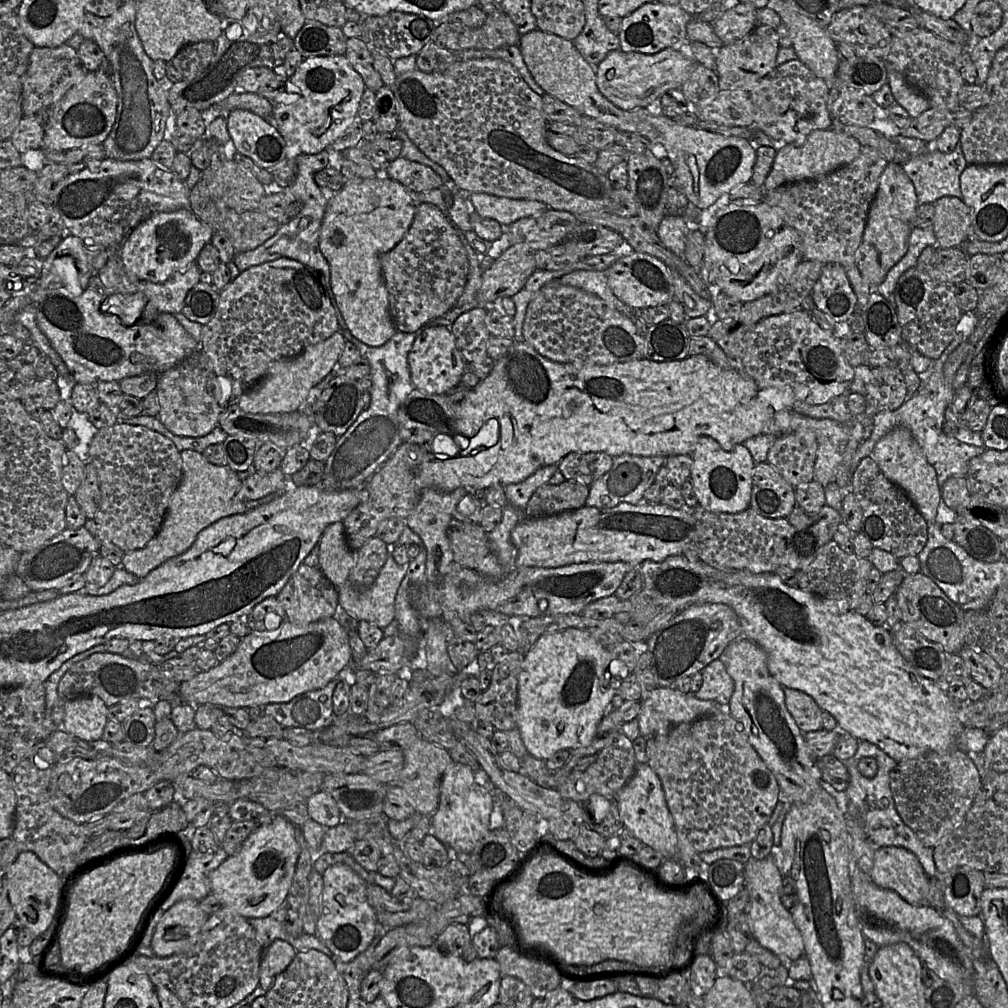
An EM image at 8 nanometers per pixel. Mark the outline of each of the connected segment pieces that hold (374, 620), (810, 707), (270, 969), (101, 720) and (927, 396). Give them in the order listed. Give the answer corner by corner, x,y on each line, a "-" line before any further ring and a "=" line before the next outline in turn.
391,554
387,556
374,583
365,590
359,590
350,581
346,581
337,588
338,604
358,621
365,620
384,629
395,618
395,600
398,589
406,575
408,564
399,565
=
783,687
785,706
797,727
803,732
823,729
822,710
806,693
=
276,939
263,951
260,961
259,985
267,991
275,977
284,971
296,955
296,950
286,941
=
97,696
64,699
65,716
62,729
84,741
102,739
108,722
108,707
=
967,311
967,312
964,312
958,325
957,325
957,328
956,328
956,333
955,333
955,337
952,339
952,341
949,343
949,345
946,347
946,349
942,352
942,354
940,355
939,358
937,358
936,360
933,360
923,354
921,354
919,351
917,351
915,348
910,348
909,347
909,351
910,351
910,355
911,355
911,367
912,369
919,375
919,378
920,378
920,381
921,381
921,385
917,391
916,394
914,394
913,396
911,397
908,397
904,403
897,409
895,410
879,410
874,418
873,418
873,424
872,424
872,428
871,428
871,433
870,433
870,436
865,439
864,441
862,441
862,443
859,445
859,447
856,449
855,451
855,454
853,456
853,473
854,473
854,470
856,469
856,467
858,466
859,462
861,461
861,459
867,457
867,456
870,456
873,449
874,449
874,446
876,445
876,443
887,433
889,432
891,429
893,429
894,427
897,427
897,426
902,426
902,427
905,427
907,428
911,434
913,435
913,437
915,438
915,440
917,441
917,443
919,444
919,446
921,447
921,449
923,450
925,456
926,456
926,459
927,461
930,463
930,465
932,465
936,471
936,474
937,474
937,481
938,481
938,484
940,486
940,491
941,491
941,486
945,483
945,481
951,477
951,476
966,476
967,474
967,470
968,470
968,463
969,461
980,455
986,448
984,447
984,443
983,443
983,439
982,439
982,436
981,436
981,433
978,433
978,432
973,432
972,430
970,430
967,426
962,426
960,427
957,432
955,433
955,436
950,436
950,435
947,435
944,433
943,429
942,429
942,425
943,425
943,422
944,422
944,412
946,410
946,408
952,403
953,399
954,399
954,389
951,385
951,383
949,383
948,381
946,381
945,377
944,377
944,374
943,374
943,367
944,367
944,364
948,358
948,356
961,344
961,342
963,341
968,341
970,335
972,334
973,330
975,329
977,325
977,317
976,317
976,313
975,311

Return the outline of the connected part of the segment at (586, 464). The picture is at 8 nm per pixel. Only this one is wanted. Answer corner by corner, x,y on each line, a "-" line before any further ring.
571,452
557,464
567,480
589,486
610,470
613,457
604,452

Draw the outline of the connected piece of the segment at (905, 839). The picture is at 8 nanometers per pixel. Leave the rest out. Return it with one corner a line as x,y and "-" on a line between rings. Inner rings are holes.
859,741
856,753
845,764
850,776
845,794
851,804
851,819
855,818
862,825
871,845
875,848
884,846
903,847
917,857
929,877
940,876
935,866
933,848
924,845
914,831
903,822
897,812
890,787
890,774
897,766
897,762
875,744
868,741
-
863,757
872,757
877,762
878,770
872,778
863,776
858,769
858,761

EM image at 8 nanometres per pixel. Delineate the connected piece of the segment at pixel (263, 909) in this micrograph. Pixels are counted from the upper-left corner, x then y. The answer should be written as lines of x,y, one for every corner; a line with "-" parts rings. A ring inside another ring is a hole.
279,814
274,815
271,823
259,825
236,855
228,856
210,873
211,894
224,907
233,909
244,918
269,916
287,900
300,854
299,830
301,828

